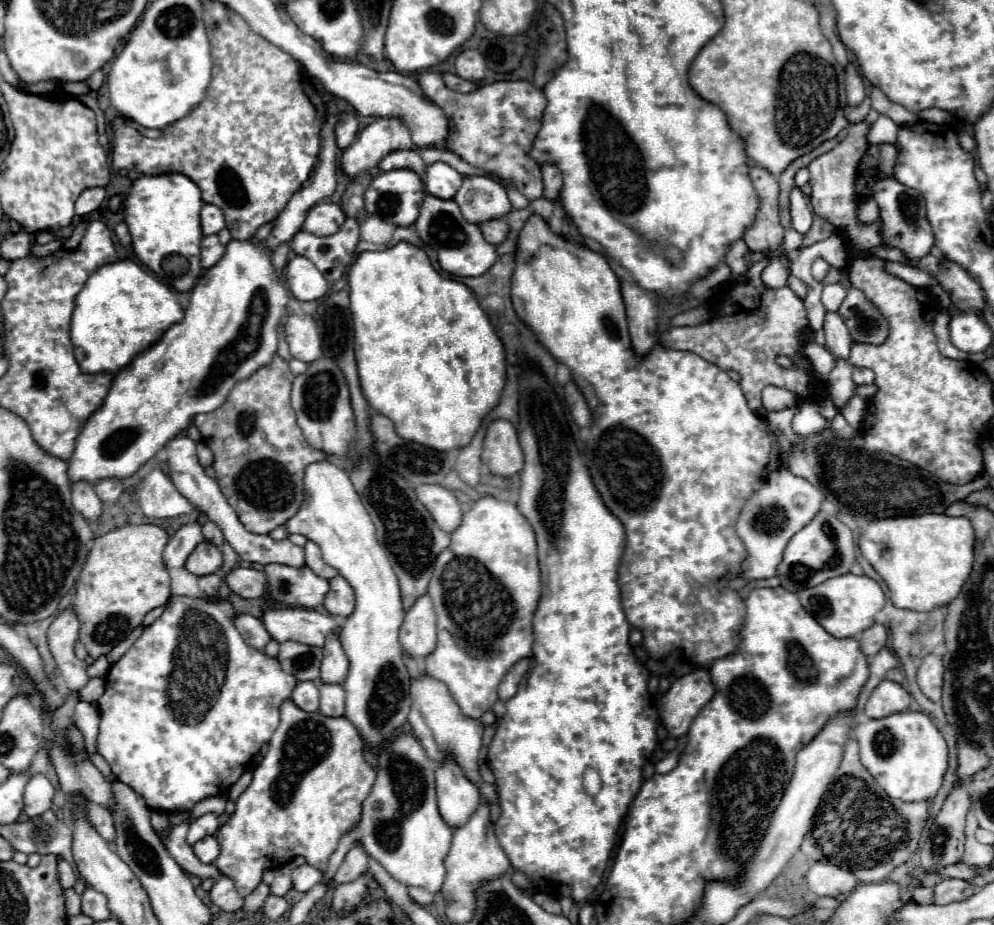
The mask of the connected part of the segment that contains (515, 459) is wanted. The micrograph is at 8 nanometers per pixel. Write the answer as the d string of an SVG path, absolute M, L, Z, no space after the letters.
M498 419L488 427L482 461L490 473L500 477L512 477L522 471L524 455L518 443L516 427L510 421Z

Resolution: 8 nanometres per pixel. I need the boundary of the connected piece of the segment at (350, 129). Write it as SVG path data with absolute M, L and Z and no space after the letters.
M338 113L338 123L336 123L336 141L340 149L346 149L358 133L358 121L356 115L350 113Z

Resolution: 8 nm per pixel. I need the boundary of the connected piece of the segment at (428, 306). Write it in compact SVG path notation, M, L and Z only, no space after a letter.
M396 243L394 247L386 251L366 251L362 253L356 263L350 267L348 273L348 285L350 285L350 301L352 301L352 321L354 321L354 353L356 353L356 363L358 363L358 377L360 377L360 387L362 393L368 401L368 405L386 415L394 427L396 433L408 441L420 443L424 447L436 449L436 451L454 451L454 449L464 449L476 431L482 427L484 417L498 407L500 395L504 391L504 347L502 341L498 339L488 315L480 307L480 303L472 297L472 291L458 281L452 279L442 279L440 273L430 265L428 255L410 245L410 243Z

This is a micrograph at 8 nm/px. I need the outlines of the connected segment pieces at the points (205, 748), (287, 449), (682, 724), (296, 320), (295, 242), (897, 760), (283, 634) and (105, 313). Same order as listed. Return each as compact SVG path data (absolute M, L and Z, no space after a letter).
M170 597L164 607L164 613L158 621L144 629L140 639L126 651L126 655L114 663L106 675L106 691L98 699L100 703L100 735L98 735L98 753L108 761L112 773L128 783L138 795L142 795L152 809L164 809L166 813L184 813L190 811L198 801L214 795L226 795L226 791L240 779L246 771L252 757L262 749L264 743L270 741L274 729L280 721L280 703L290 699L292 689L296 687L296 679L284 673L274 657L250 647L244 643L242 635L236 631L232 623L234 607L228 601L210 601L210 599L194 599L194 597Z
M274 355L274 359L260 367L254 375L248 379L242 379L234 385L228 399L212 413L202 413L194 417L194 425L202 433L202 441L210 447L214 453L214 471L216 481L230 503L230 507L236 511L240 523L252 531L252 533L270 533L278 525L284 525L290 517L294 517L304 501L304 471L310 463L324 461L328 455L320 449L314 449L306 443L298 423L296 413L290 405L290 387L292 387L292 371L288 367L288 361L284 361L280 355Z
M696 669L676 679L660 701L660 719L670 737L688 733L692 719L712 699L714 685L706 669Z
M288 315L284 319L284 329L294 359L310 363L322 355L322 339L316 321L310 315Z
M346 219L338 233L318 237L298 231L292 239L292 251L310 259L328 281L338 281L352 265L356 247L360 243L360 225L356 219Z
M902 711L882 719L866 719L856 729L860 761L888 797L930 801L942 787L948 769L948 745L934 721L920 711Z
M268 609L262 617L266 631L278 641L298 641L310 647L324 647L328 635L342 631L342 621L316 609Z
M118 261L118 263L104 265L96 273L92 273L88 283L76 297L76 307L70 325L70 337L72 337L76 361L80 369L90 375L118 373L126 369L138 353L152 347L164 335L164 331L172 323L178 323L182 317L184 317L184 307L180 305L178 293L172 287L164 285L150 273L142 271L142 267L138 267L132 261Z

